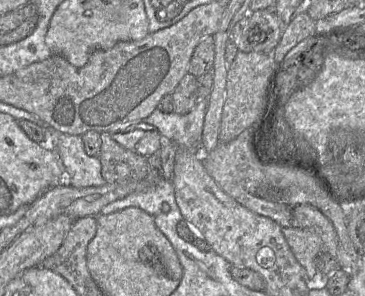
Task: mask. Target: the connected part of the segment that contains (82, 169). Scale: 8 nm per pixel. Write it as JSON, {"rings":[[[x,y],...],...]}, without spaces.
{"rings":[[[60,133],[56,152],[67,171],[67,183],[76,188],[104,185],[101,162],[85,152],[82,137]]]}

